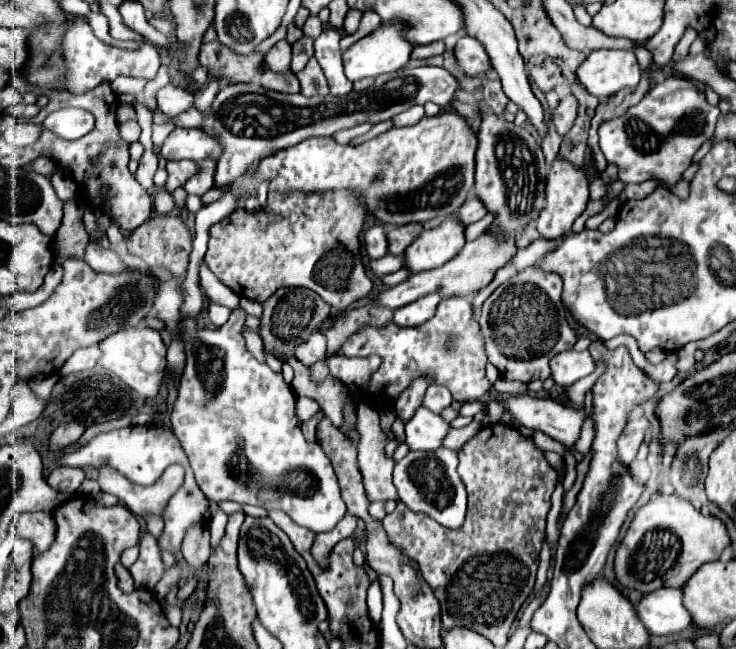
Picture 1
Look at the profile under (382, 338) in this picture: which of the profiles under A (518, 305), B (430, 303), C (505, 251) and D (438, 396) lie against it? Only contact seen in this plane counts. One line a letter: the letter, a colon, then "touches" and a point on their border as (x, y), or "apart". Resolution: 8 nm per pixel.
A: touches (482, 339)
B: touches (420, 324)
C: touches (457, 295)
D: touches (446, 387)

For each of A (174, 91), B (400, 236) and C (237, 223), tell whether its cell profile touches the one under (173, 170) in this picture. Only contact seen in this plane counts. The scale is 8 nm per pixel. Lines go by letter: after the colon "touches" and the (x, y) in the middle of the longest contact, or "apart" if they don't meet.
A: apart
B: apart
C: apart

